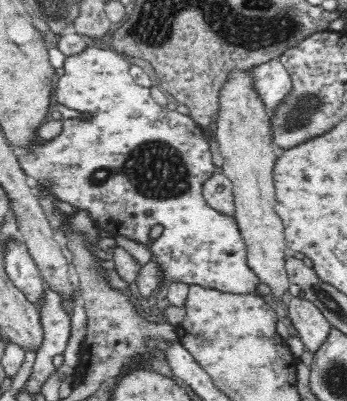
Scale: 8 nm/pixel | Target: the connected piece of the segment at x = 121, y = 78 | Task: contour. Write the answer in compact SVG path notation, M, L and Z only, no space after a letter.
M91 43L79 54L67 56L64 61L64 74L56 79L54 87L54 97L59 104L77 110L79 113L88 113L87 120L69 118L63 120L63 133L57 138L48 141L45 145L39 145L35 150L29 153L23 150L16 150L19 162L29 176L31 182L45 184L51 183L54 188L54 194L57 194L59 200L68 202L78 210L83 210L89 214L92 221L98 228L109 232L112 236L125 236L138 243L146 245L152 254L152 260L159 264L161 274L164 279L160 286L167 286L171 281L179 281L188 285L201 285L207 288L222 290L226 293L255 293L256 286L259 284L256 274L247 266L246 244L243 240L237 219L234 215L215 210L215 207L209 206L202 195L201 186L203 182L214 173L215 165L211 162L212 154L210 152L209 142L205 139L204 130L200 124L195 122L190 115L180 114L174 107L160 106L153 101L149 88L139 86L130 73L131 63L125 57L121 57L119 52L109 49L93 47Z

